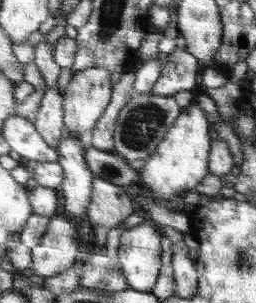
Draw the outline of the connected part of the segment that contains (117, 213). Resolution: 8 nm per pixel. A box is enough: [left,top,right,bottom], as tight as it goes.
[88,177,133,228]

